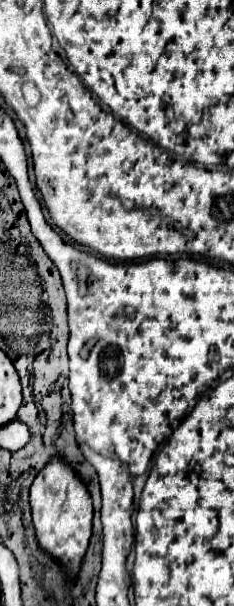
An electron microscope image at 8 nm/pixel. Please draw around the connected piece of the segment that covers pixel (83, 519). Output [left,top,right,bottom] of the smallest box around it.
[31,457,93,575]

